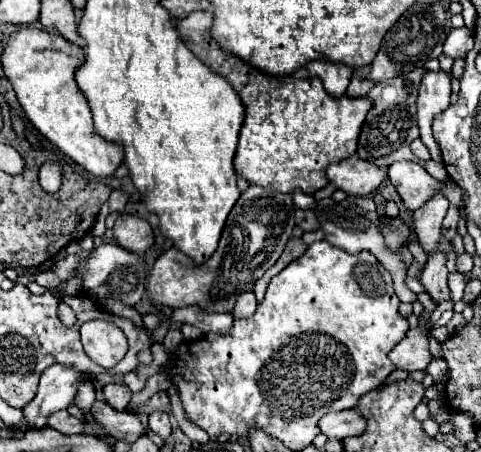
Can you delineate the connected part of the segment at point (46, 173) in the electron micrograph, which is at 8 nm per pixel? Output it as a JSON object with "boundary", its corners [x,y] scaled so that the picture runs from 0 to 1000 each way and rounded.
{"boundary":[[[91,361],[83,374],[83,409],[96,427],[112,427],[112,400],[125,400],[129,383],[125,369],[116,361]]]}

